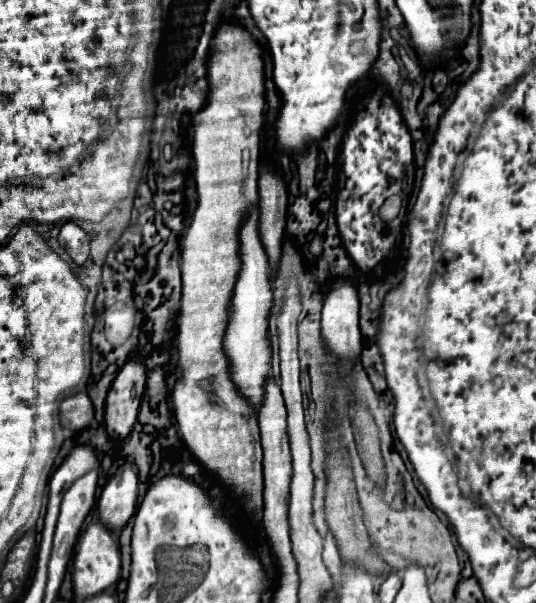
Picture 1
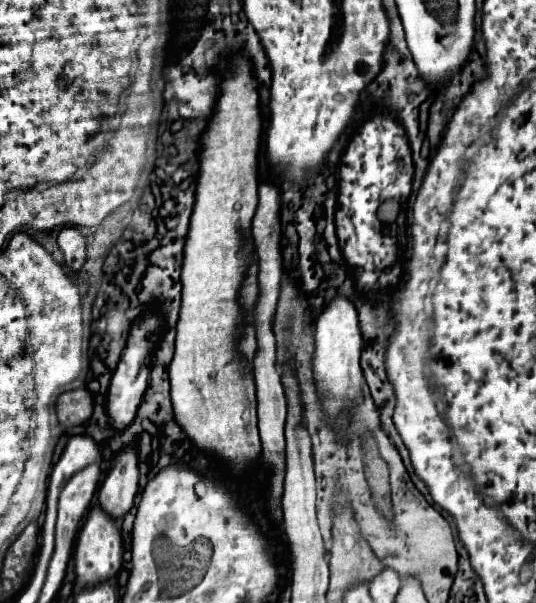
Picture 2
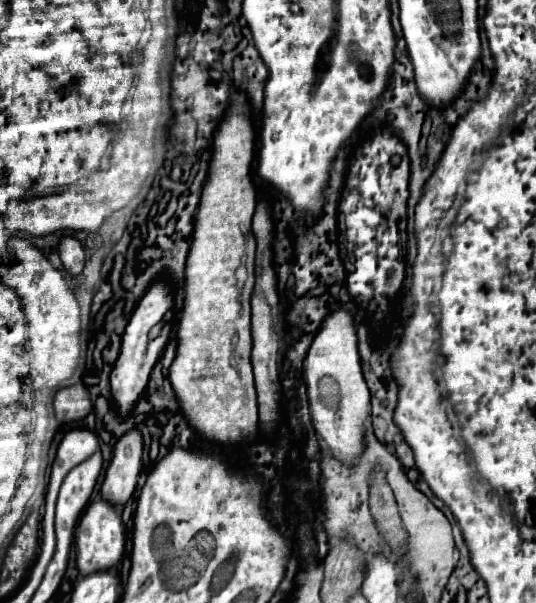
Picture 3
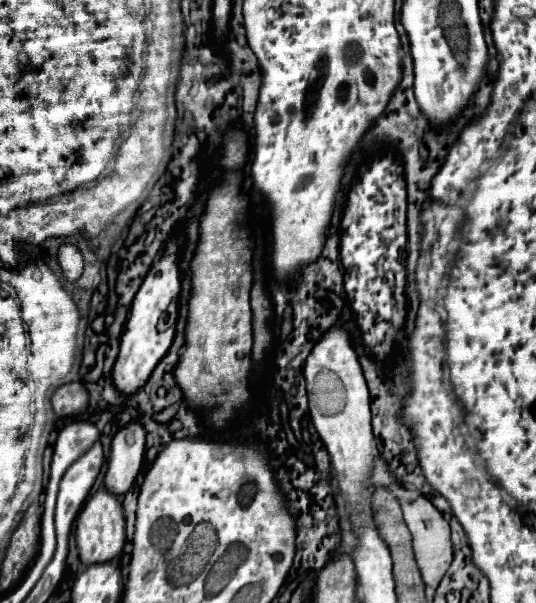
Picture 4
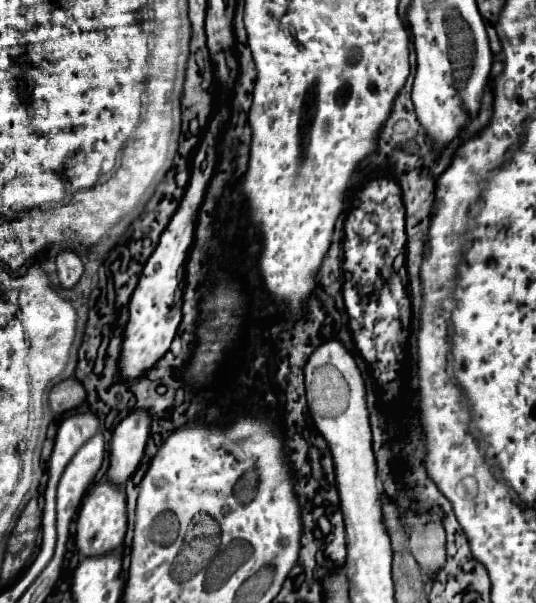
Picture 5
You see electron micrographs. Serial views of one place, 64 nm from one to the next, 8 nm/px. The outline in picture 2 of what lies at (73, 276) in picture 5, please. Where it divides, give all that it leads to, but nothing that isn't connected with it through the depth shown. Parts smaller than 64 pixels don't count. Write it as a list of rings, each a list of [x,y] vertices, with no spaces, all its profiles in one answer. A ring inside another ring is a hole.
[[[64,228],[58,236],[58,246],[64,254],[66,266],[72,270],[80,270],[86,262],[86,242],[82,234],[74,228]]]

